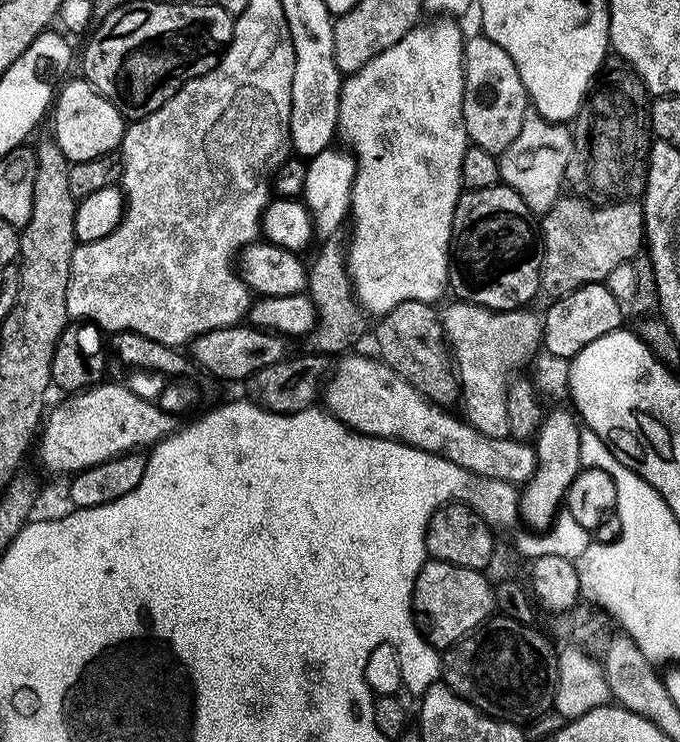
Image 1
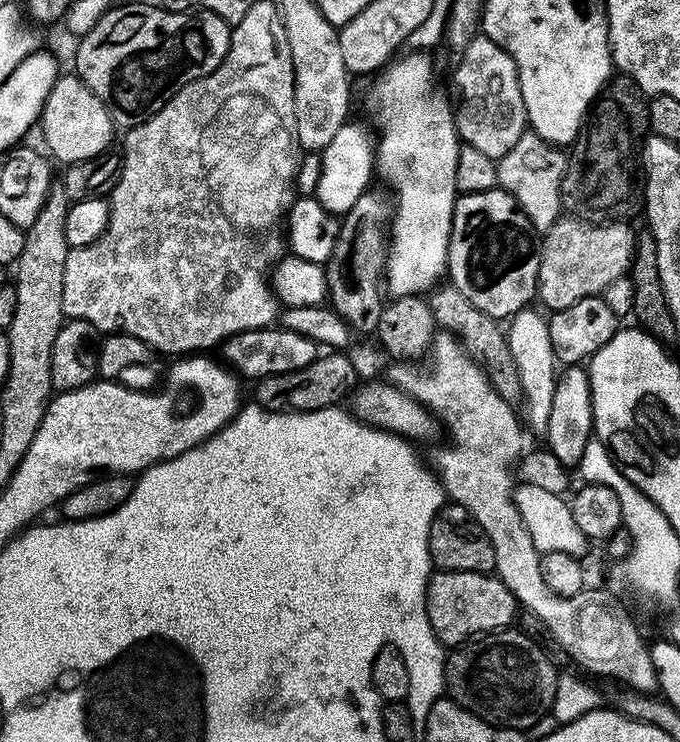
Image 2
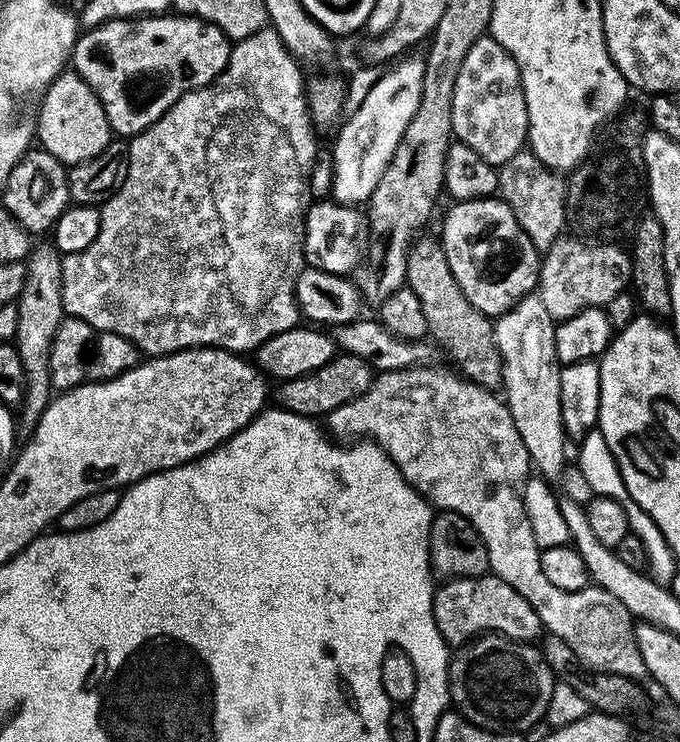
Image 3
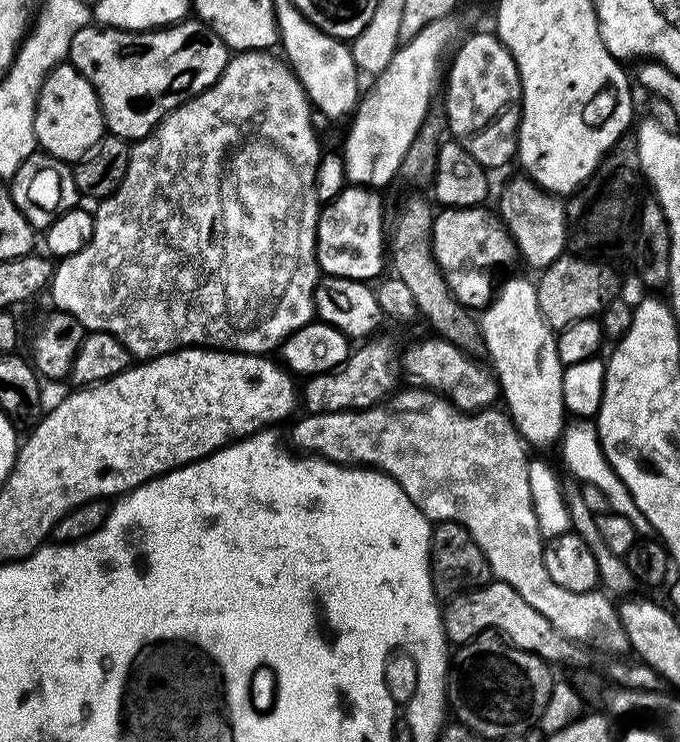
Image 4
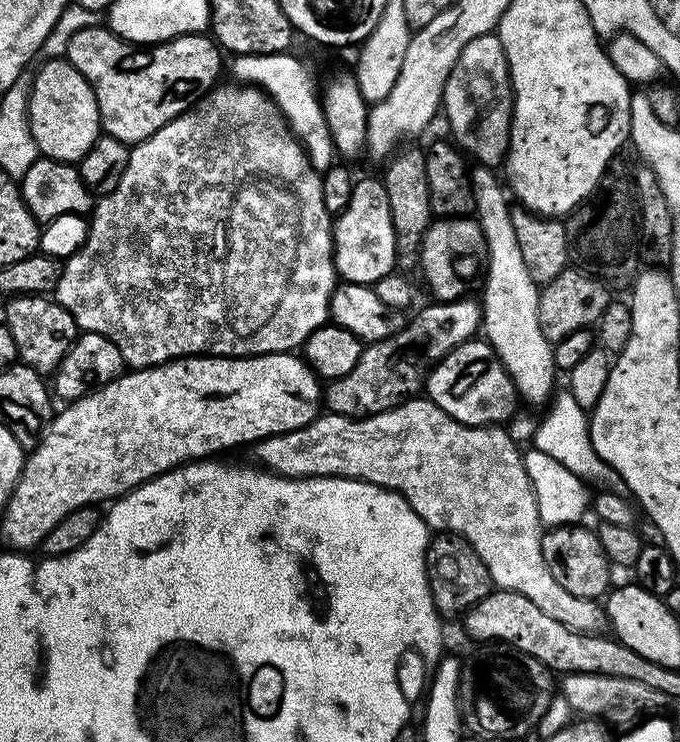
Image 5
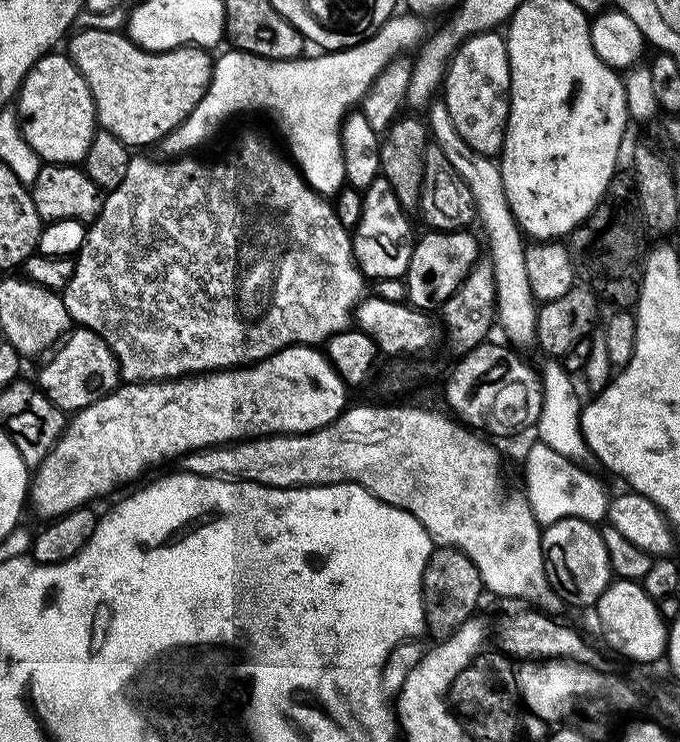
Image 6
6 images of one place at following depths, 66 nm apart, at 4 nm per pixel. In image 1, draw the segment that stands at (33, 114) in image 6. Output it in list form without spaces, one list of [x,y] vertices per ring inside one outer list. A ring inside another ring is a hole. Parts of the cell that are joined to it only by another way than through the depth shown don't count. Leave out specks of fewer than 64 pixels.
[[[83,78],[72,80],[54,96],[54,107],[50,112],[54,143],[72,164],[85,163],[88,160],[115,153],[124,140],[126,119],[106,97],[100,95]]]

